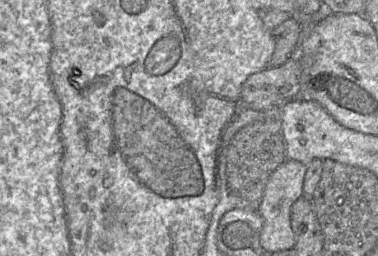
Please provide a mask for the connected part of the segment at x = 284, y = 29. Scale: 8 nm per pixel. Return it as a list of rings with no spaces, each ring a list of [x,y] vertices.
[[[289,18],[271,31],[275,41],[275,50],[271,56],[269,67],[284,64],[289,58],[296,55],[300,40],[300,24]]]

